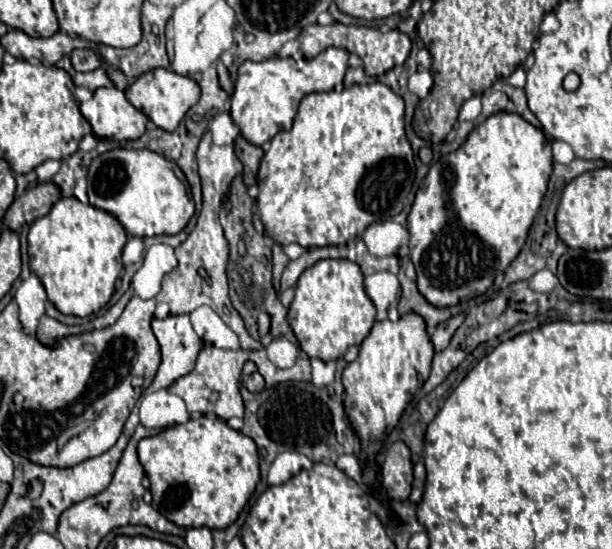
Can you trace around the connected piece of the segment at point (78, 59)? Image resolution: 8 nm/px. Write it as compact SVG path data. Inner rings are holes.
M76 49L70 53L70 59L72 59L72 67L82 73L88 73L88 71L94 71L100 67L98 55L90 49Z

